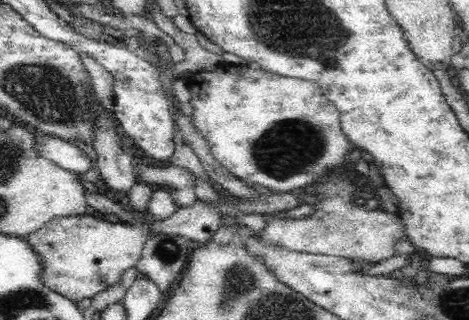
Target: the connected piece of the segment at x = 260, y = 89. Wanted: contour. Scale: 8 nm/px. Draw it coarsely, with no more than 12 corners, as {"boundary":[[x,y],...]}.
{"boundary":[[191,74],[189,123],[241,181],[297,192],[353,148],[317,82]]}

